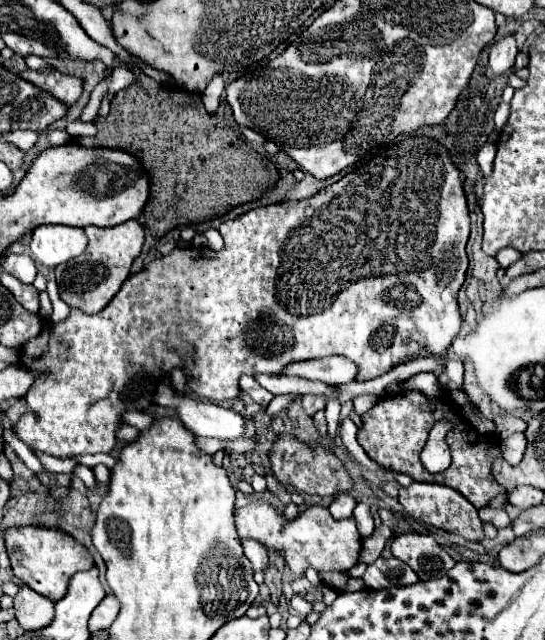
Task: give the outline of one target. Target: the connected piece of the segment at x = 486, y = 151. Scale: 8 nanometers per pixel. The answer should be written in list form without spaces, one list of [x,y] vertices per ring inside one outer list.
[[[485,143],[485,145],[481,147],[481,151],[479,151],[477,161],[479,161],[479,167],[483,169],[485,177],[489,177],[491,171],[493,171],[493,159],[495,159],[495,153],[497,153],[497,147],[495,147],[493,143]]]

